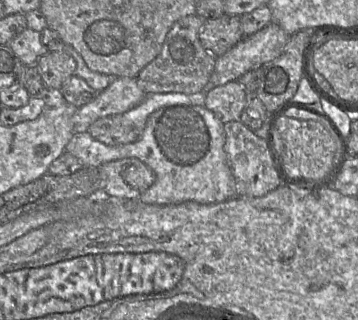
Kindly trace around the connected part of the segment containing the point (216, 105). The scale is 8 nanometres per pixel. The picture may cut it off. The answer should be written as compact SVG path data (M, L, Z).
M237 80L214 88L207 88L204 92L204 106L223 123L240 121L247 92Z

